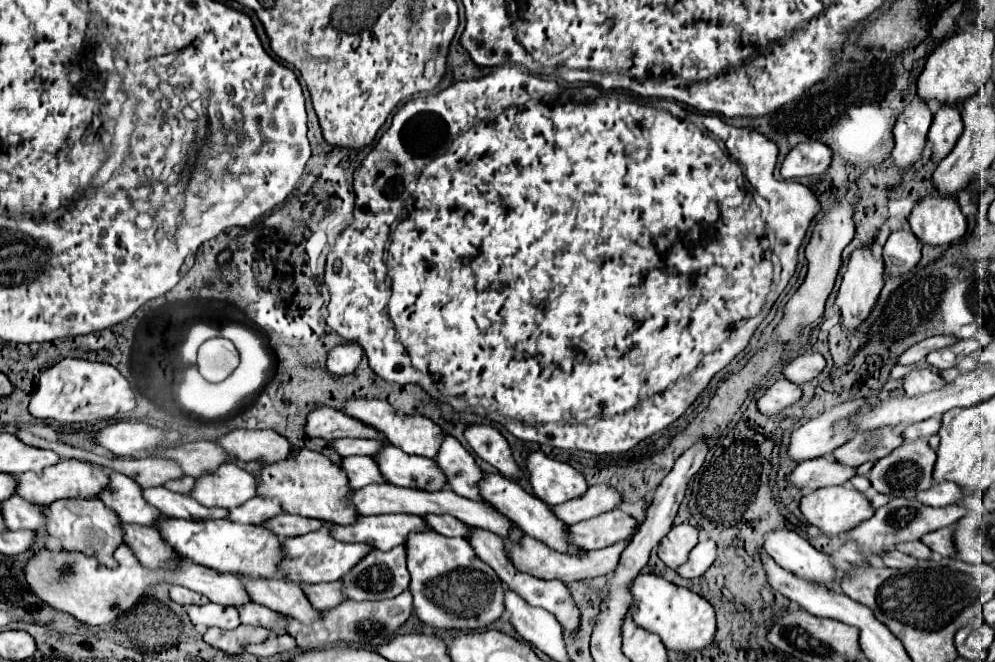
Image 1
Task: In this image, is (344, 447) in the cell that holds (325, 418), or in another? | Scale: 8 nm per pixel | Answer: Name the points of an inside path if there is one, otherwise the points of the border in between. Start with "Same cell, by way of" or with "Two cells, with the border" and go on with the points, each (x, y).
Two cells, with the border (331, 442), (334, 439), (344, 438), (345, 436), (351, 438), (373, 440), (381, 440), (382, 438)

